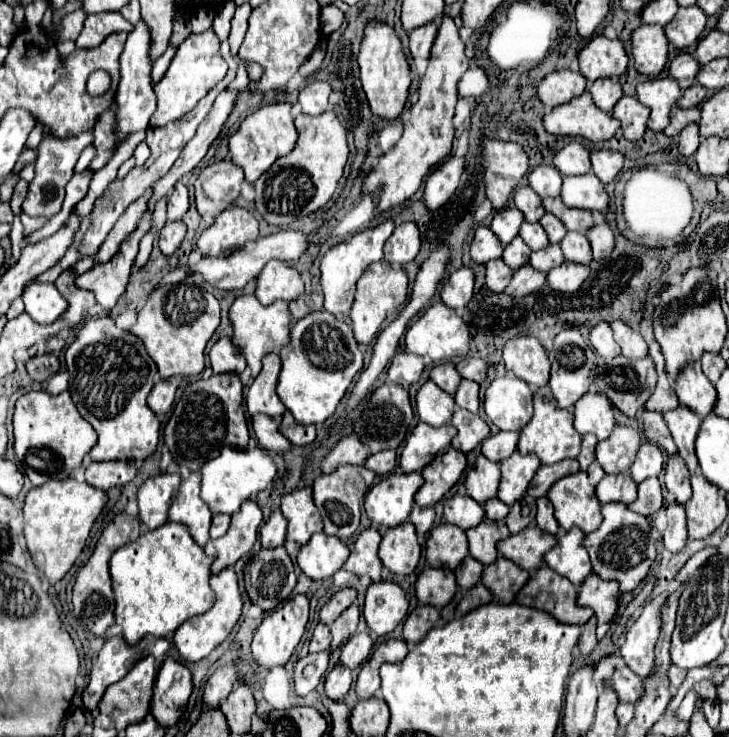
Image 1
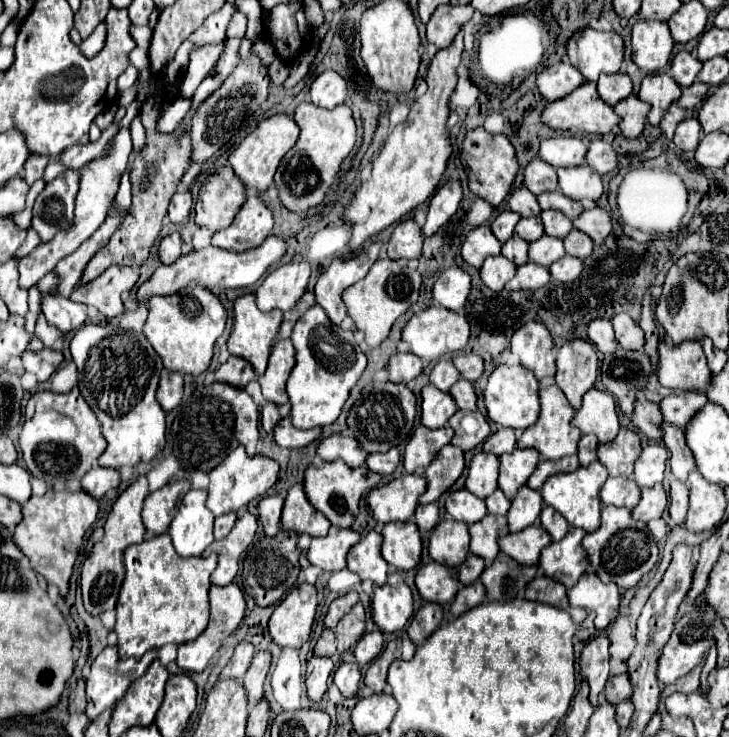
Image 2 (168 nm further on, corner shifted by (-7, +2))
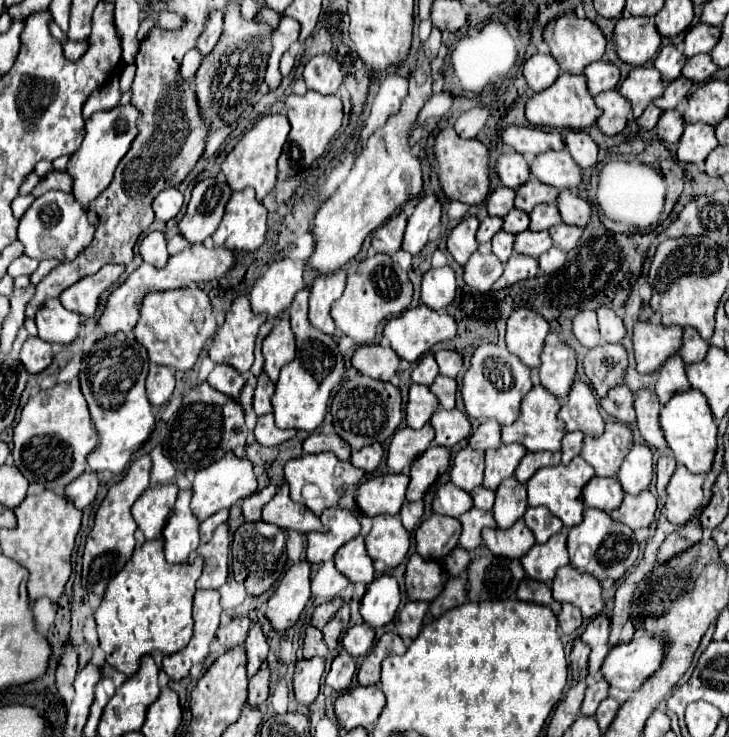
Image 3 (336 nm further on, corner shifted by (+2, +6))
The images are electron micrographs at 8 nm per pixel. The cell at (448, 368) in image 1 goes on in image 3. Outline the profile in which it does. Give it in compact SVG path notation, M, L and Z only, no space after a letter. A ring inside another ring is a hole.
M430 352L414 366L414 370L410 374L412 382L424 384L424 386L430 386L436 376L438 376L438 364L434 360L434 354L430 354Z

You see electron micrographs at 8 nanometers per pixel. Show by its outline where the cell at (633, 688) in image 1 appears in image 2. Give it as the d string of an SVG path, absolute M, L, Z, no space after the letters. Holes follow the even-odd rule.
M629 674L611 676L605 692L607 692L607 700L611 704L621 704L623 700L629 700L629 696L633 696L633 686L629 684Z

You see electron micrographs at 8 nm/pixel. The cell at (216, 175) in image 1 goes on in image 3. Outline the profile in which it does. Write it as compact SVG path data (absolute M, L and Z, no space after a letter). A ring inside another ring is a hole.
M222 176L198 182L192 190L186 216L178 224L180 234L190 244L202 244L206 238L210 238L222 220L230 196L232 190Z

